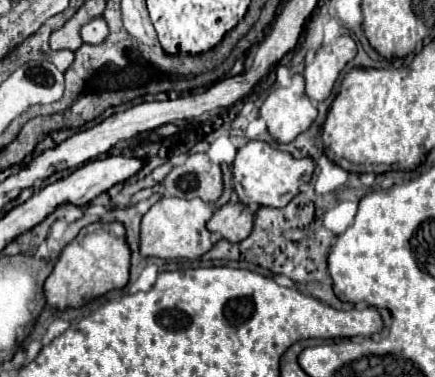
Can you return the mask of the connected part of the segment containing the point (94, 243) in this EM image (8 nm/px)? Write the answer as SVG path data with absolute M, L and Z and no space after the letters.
M122 223L86 225L78 237L62 249L50 277L44 283L46 307L66 311L72 307L82 307L92 299L106 295L108 291L122 289L128 283L128 269L130 249L126 245L126 231Z

